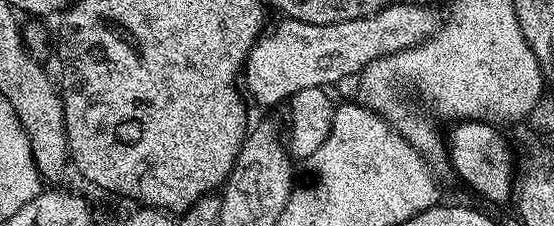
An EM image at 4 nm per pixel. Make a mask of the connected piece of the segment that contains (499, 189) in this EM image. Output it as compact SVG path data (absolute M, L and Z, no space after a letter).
M463 121L452 126L453 130L447 138L447 161L453 164L453 169L478 193L489 201L508 202L511 197L511 190L515 184L515 161L513 165L513 153L509 150L507 142L501 138L498 129L494 124L487 121Z

